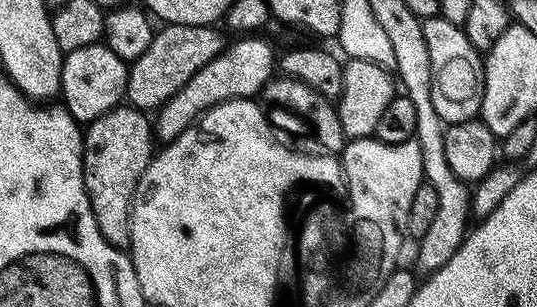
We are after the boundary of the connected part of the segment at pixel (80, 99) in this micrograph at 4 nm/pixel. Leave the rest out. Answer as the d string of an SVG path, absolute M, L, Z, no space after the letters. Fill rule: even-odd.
M101 41L84 48L67 50L62 59L61 105L66 107L66 111L79 124L95 122L100 116L104 116L104 112L113 110L125 99L127 80L128 64Z

